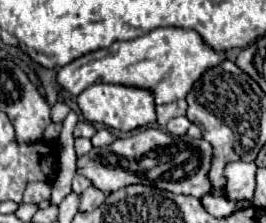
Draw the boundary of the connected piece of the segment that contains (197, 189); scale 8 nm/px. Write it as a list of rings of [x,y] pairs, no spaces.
[[[148,127],[126,139],[116,139],[106,149],[92,149],[92,153],[86,153],[76,161],[76,167],[78,173],[90,179],[90,183],[104,193],[112,193],[132,183],[142,183],[200,199],[204,193],[210,193],[210,161],[212,147],[208,145],[208,141],[190,139],[188,135],[172,137],[162,129]]]

